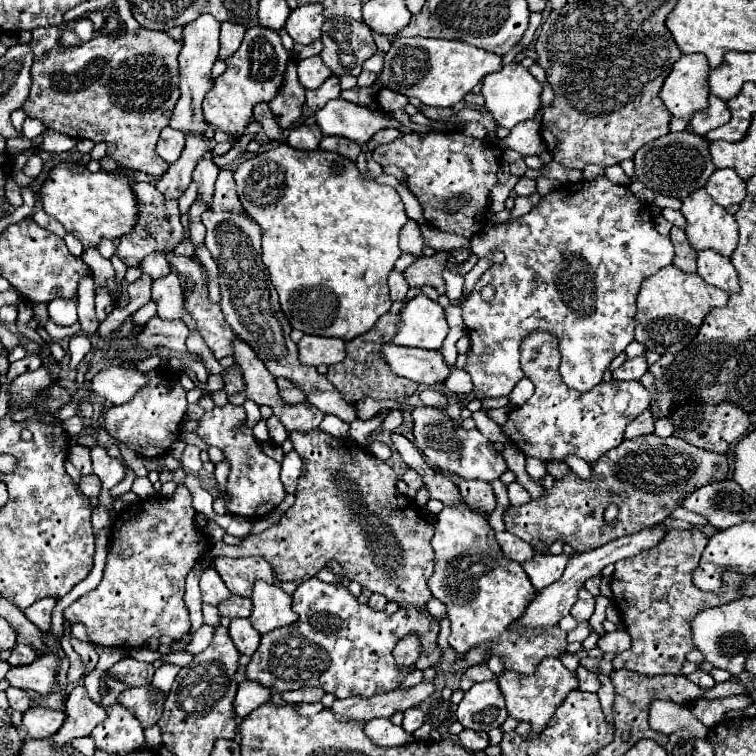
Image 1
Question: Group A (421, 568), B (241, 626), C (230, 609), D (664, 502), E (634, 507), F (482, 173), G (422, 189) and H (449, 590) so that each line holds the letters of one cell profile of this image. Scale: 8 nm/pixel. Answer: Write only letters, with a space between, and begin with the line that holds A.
A
B
C
D E
F G
H

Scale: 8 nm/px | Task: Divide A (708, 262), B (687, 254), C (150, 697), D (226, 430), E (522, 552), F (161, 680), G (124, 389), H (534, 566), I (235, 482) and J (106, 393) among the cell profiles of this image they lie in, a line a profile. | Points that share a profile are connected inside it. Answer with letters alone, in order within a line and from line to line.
A
B
C
D I
E
F
G J
H

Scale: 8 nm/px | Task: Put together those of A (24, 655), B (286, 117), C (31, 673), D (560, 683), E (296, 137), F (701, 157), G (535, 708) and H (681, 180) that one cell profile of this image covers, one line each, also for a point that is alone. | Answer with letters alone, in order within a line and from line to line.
A
B
C
D G
E
F H

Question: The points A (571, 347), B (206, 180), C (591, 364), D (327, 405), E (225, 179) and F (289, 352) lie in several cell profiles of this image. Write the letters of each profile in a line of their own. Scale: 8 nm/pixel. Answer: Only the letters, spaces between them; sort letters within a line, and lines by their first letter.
A C
B
D F
E

